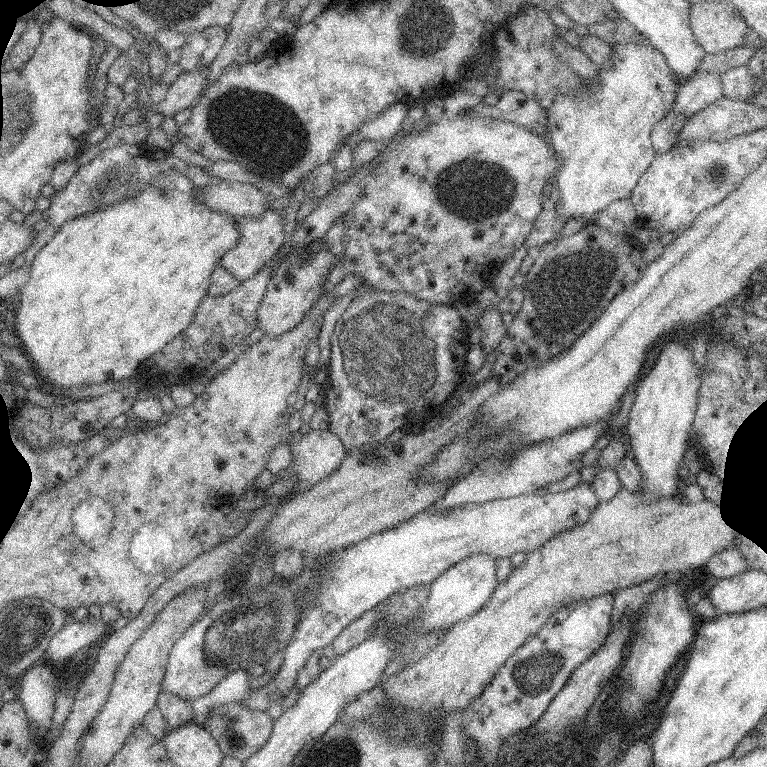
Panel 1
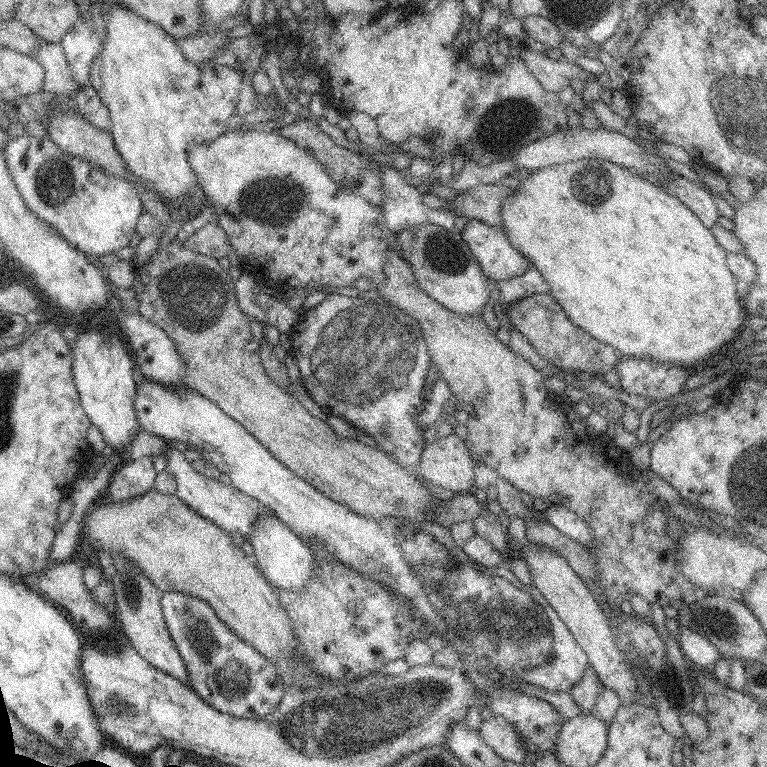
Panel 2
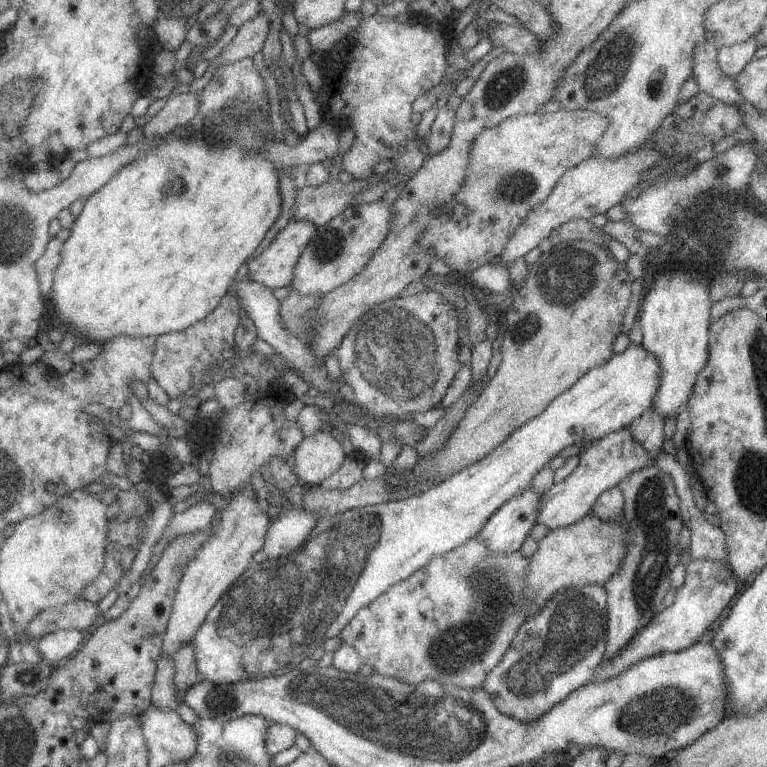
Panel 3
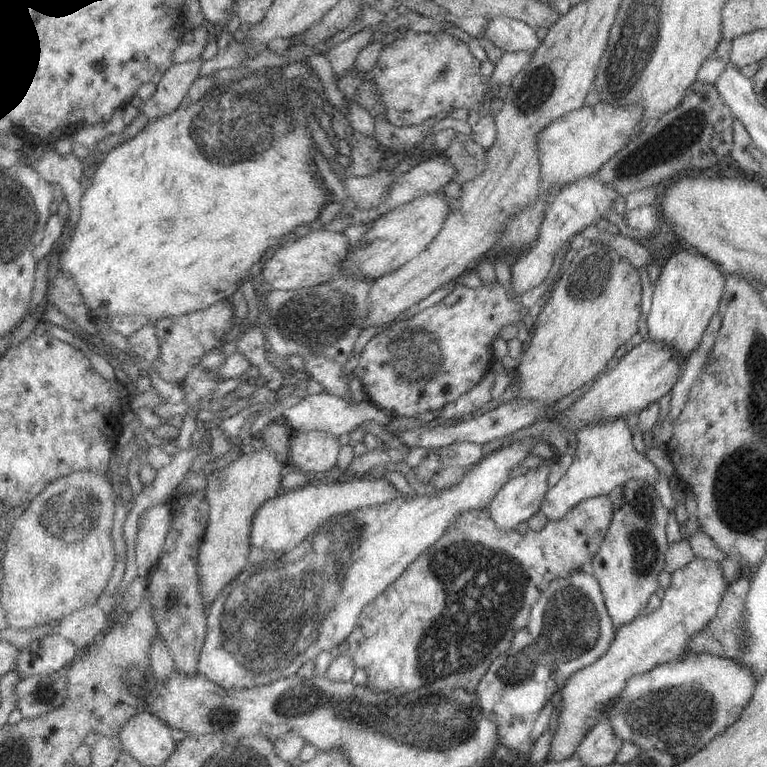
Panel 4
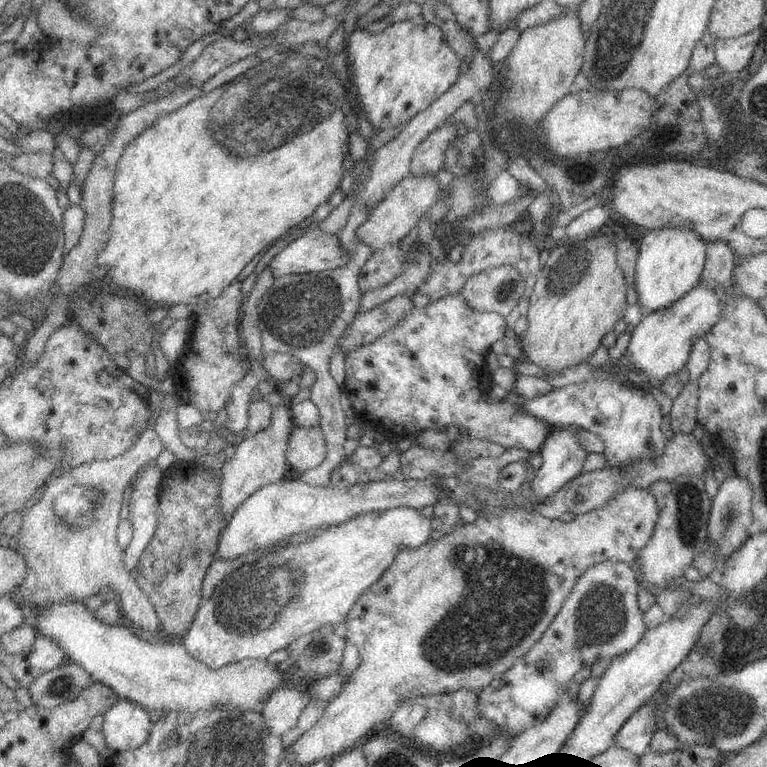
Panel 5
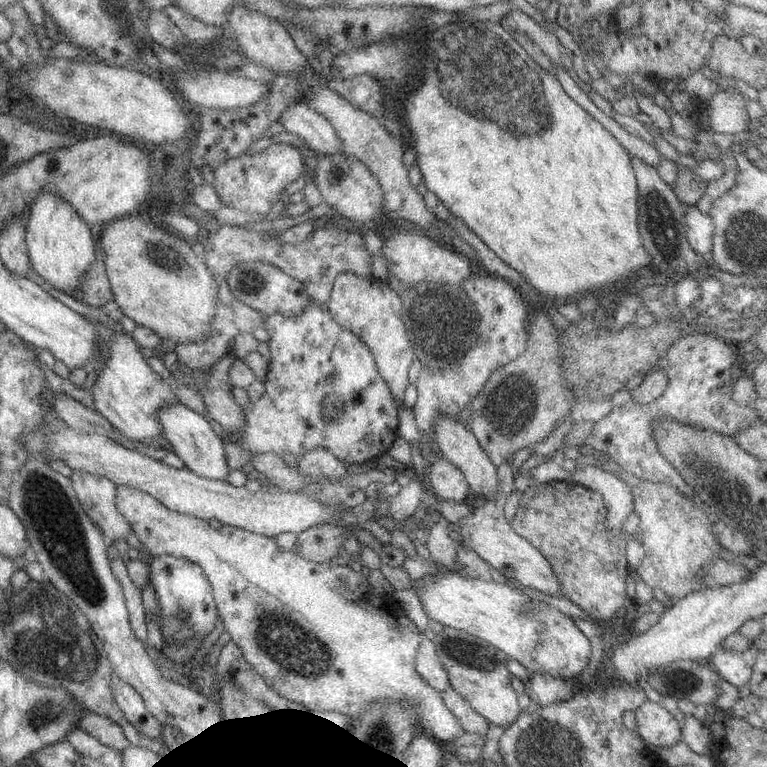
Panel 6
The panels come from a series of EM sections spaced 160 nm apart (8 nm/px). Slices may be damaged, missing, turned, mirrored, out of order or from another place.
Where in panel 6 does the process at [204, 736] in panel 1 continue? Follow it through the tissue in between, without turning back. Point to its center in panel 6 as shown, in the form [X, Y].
[656, 727]

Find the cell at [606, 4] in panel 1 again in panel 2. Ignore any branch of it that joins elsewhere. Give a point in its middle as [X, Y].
[218, 3]

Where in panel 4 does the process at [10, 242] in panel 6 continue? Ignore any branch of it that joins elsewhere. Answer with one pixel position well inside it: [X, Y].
[751, 421]

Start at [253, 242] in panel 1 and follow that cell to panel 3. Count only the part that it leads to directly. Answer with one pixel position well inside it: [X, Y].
[274, 268]

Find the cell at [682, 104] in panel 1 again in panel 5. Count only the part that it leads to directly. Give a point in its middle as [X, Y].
[732, 55]

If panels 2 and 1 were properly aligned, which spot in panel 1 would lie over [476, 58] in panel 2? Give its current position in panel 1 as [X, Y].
[289, 53]

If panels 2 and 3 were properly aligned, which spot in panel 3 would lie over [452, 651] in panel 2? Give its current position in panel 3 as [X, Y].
[314, 651]

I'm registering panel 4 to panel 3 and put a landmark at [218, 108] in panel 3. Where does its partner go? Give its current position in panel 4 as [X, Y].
[213, 113]

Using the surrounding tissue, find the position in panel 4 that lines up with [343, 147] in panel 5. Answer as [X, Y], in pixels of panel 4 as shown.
[348, 157]

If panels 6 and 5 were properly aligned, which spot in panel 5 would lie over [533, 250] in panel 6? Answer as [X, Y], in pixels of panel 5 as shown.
[229, 248]

